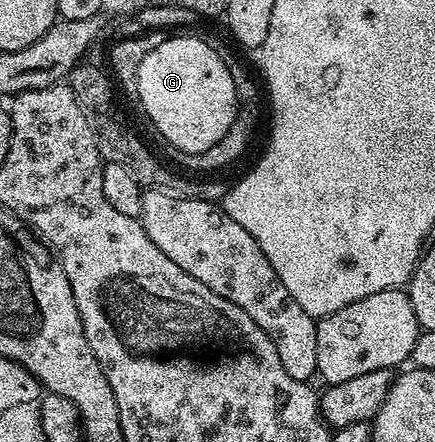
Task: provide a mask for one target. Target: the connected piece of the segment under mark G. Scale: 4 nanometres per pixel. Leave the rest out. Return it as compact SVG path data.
M167 36L164 44L152 48L144 60L140 60L138 73L139 98L141 113L156 124L161 135L181 152L204 153L213 145L223 140L240 109L240 93L235 86L235 75L230 74L228 67L216 52L206 43L205 37L186 38L190 36Z

